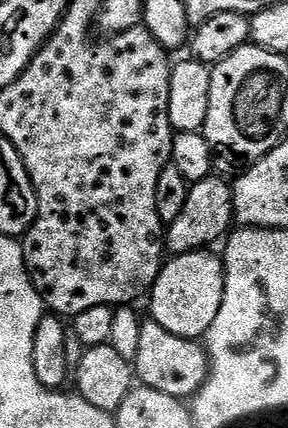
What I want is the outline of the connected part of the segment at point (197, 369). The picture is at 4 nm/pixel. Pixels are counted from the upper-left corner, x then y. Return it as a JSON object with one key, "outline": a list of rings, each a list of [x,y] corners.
{"outline":[[[151,317],[141,324],[139,333],[139,353],[135,360],[135,375],[140,386],[150,387],[159,393],[167,393],[182,401],[197,394],[209,375],[209,353],[198,340],[175,337],[167,333]]]}

